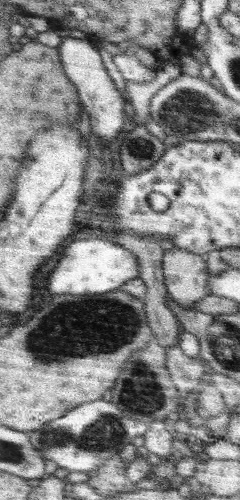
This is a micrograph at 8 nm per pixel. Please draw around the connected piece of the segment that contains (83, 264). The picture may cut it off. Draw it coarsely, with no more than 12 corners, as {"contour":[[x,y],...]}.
{"contour":[[70,241],[49,273],[51,295],[104,294],[140,274],[128,248]]}

